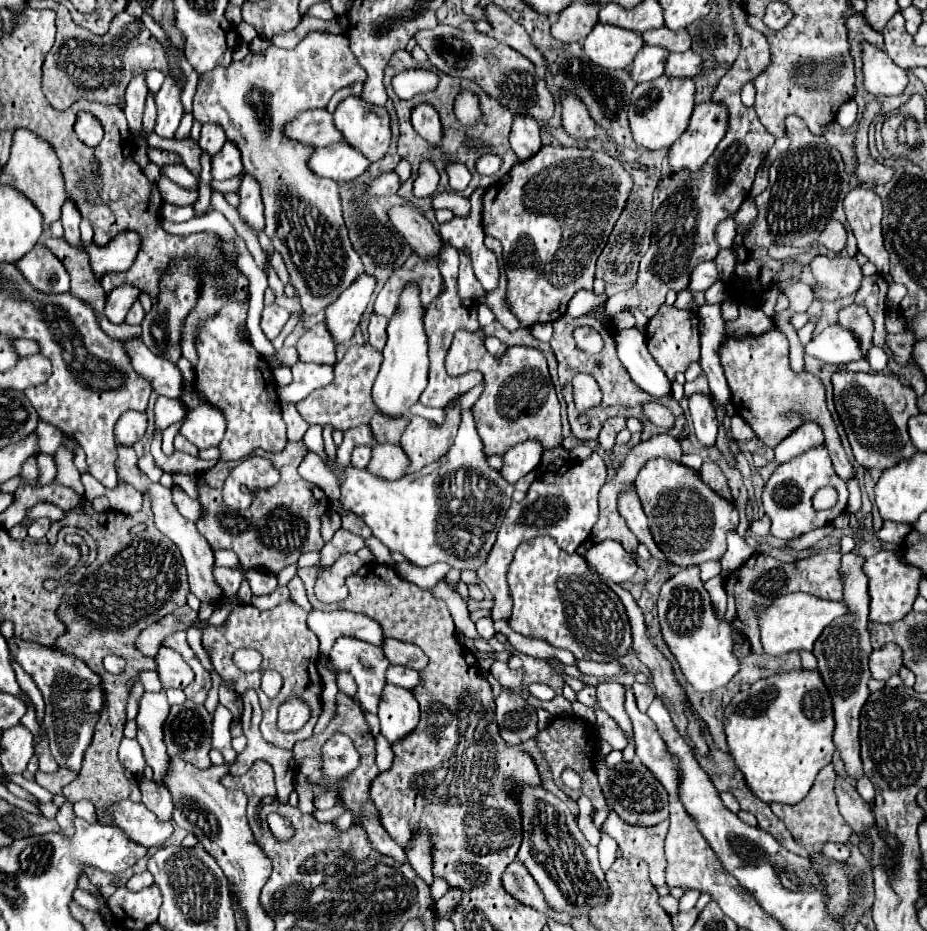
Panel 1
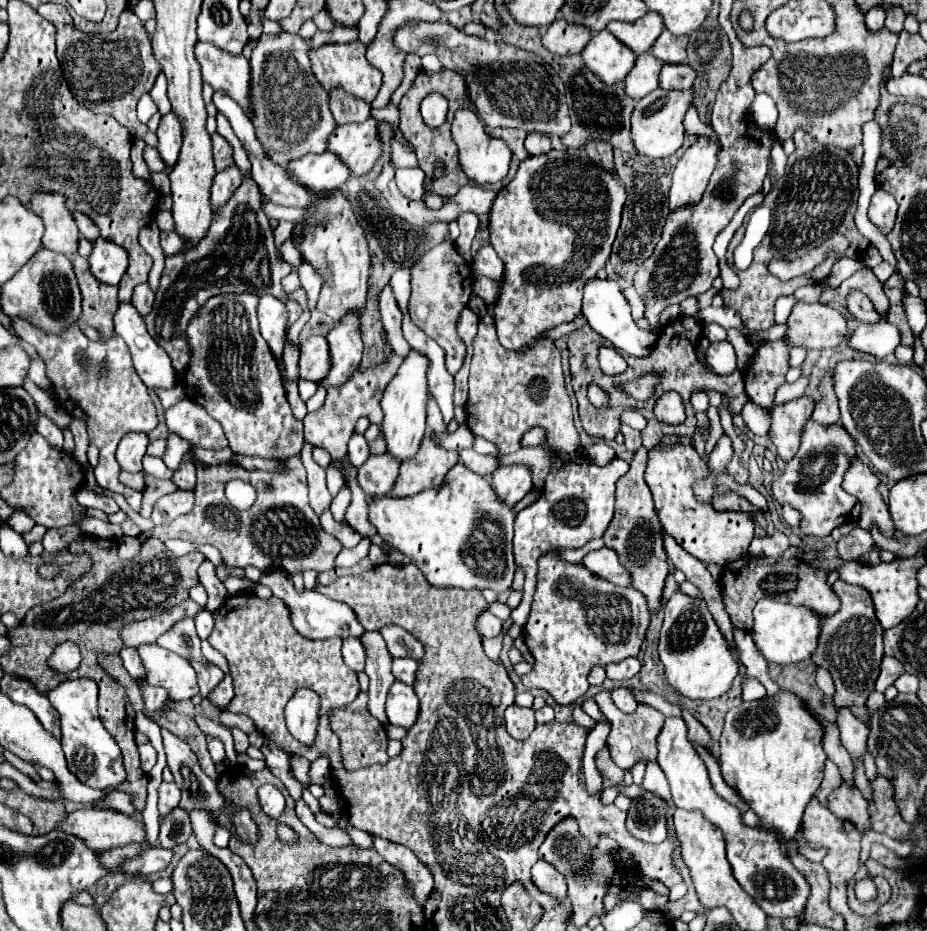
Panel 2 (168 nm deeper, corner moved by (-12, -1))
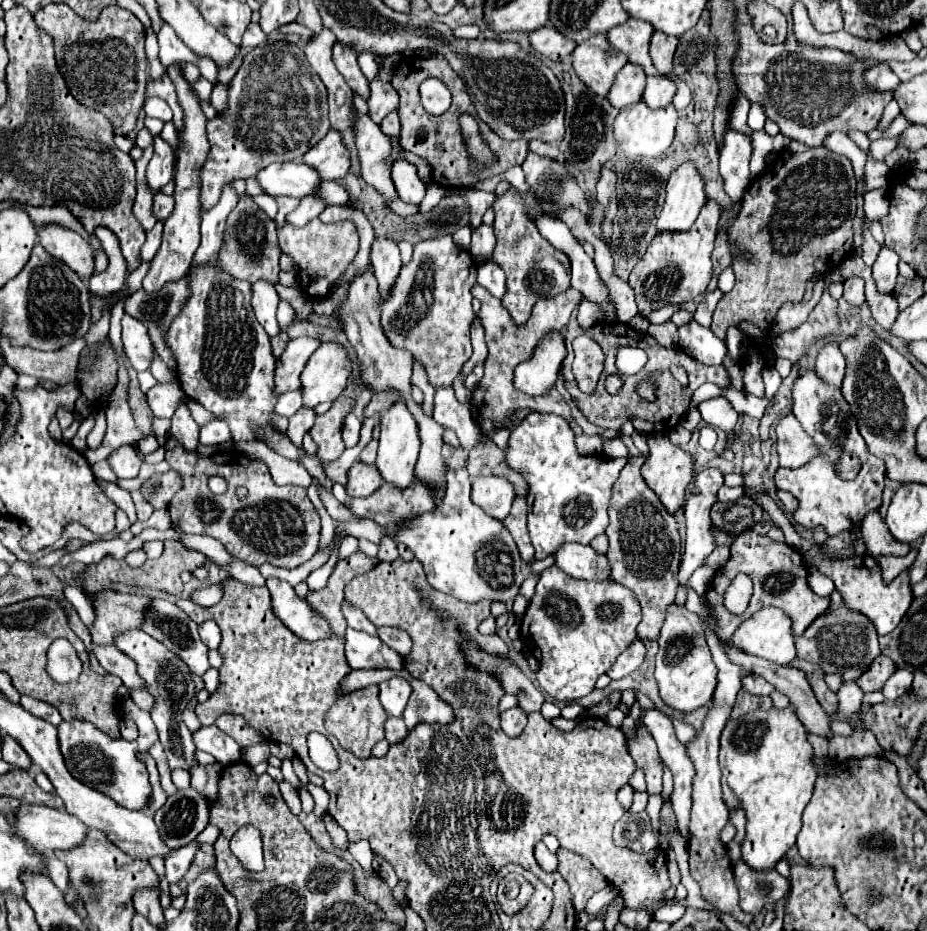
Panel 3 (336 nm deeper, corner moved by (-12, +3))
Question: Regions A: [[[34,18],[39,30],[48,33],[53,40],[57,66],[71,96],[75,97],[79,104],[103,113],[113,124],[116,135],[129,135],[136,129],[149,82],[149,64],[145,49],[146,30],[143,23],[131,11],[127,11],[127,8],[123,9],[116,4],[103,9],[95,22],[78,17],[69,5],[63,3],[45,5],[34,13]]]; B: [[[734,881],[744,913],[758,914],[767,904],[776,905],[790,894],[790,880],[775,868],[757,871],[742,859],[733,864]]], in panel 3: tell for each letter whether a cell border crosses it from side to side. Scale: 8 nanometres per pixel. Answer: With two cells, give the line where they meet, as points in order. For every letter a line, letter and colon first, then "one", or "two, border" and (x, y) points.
A: one
B: one

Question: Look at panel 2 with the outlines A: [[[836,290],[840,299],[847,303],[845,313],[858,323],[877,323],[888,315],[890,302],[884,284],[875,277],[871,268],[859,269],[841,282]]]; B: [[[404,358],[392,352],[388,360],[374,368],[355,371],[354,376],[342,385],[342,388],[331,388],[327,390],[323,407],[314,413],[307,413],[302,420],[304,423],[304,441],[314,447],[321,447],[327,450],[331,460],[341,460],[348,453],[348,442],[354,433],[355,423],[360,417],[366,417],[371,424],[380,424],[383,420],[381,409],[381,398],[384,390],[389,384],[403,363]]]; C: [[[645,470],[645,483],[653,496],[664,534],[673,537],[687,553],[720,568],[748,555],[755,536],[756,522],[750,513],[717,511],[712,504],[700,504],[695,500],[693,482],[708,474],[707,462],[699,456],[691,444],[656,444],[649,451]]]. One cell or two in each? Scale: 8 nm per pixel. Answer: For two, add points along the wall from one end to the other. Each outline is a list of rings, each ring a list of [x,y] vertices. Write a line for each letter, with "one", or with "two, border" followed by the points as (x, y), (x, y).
A: two, border (843, 299), (853, 288), (857, 288), (883, 318)
B: one
C: one

